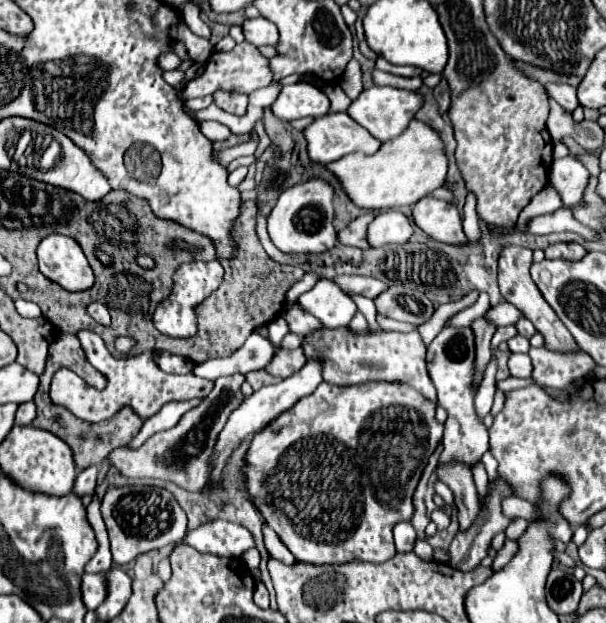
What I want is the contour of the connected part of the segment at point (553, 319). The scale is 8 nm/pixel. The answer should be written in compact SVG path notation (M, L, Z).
M508 244L508 246L504 246L500 250L500 254L498 254L498 286L500 286L500 292L502 292L504 300L514 304L518 310L522 310L524 316L536 326L536 330L544 336L544 348L548 348L552 352L562 352L562 354L580 350L578 344L574 342L574 338L570 336L570 332L558 320L554 310L550 310L546 300L538 292L536 284L532 282L532 278L530 278L530 264L532 264L532 250L528 250L528 248Z

